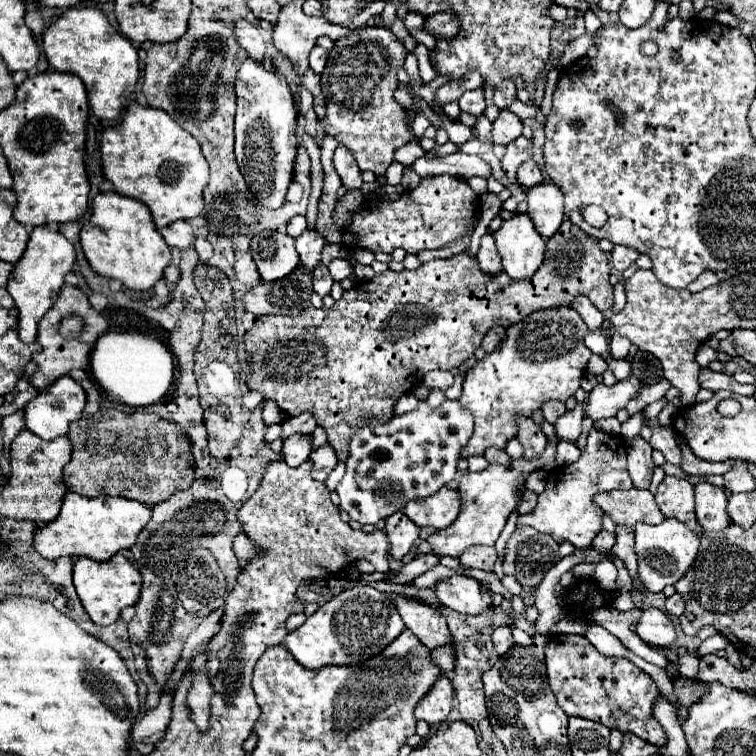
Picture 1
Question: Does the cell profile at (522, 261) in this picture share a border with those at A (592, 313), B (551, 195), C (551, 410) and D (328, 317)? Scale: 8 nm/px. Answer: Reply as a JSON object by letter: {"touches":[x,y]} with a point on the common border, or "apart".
{"A":"apart","B":{"touches":[534,225]},"C":"apart","D":{"touches":[533,273]}}

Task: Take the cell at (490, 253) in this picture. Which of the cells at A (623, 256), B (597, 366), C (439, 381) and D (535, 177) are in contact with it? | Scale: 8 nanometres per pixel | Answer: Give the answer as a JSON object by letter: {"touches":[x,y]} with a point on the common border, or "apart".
{"A":"apart","B":"apart","C":"apart","D":"apart"}

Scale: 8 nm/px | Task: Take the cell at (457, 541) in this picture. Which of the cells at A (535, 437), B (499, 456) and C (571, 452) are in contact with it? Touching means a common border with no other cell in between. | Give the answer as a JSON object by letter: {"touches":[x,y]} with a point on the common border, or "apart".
{"A":{"touches":[538,456]},"B":{"touches":[501,463]},"C":{"touches":[555,454]}}

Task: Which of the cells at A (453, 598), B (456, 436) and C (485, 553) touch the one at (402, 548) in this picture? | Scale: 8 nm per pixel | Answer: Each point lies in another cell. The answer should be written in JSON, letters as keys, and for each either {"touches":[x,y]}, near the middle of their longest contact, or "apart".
{"A":"apart","B":{"touches":[394,512]},"C":"apart"}

